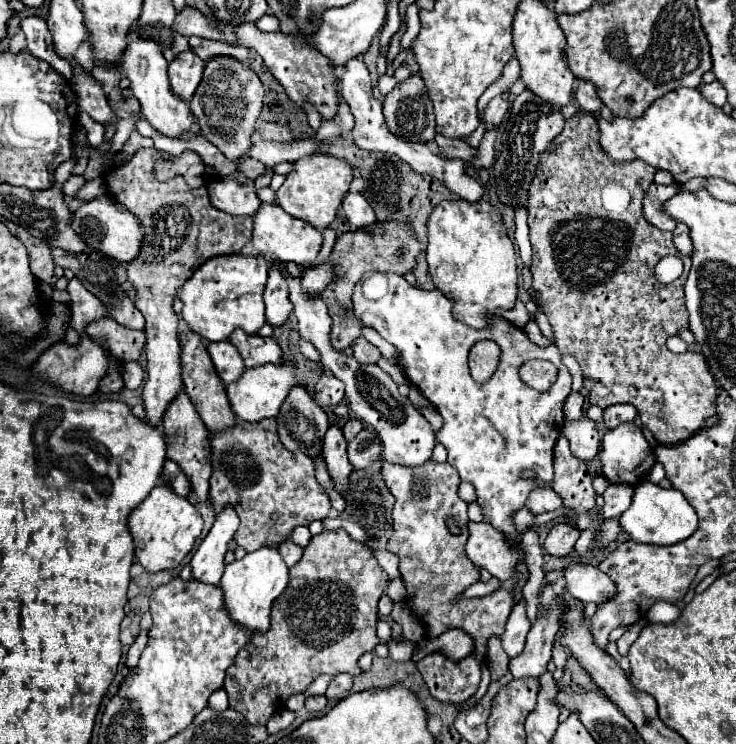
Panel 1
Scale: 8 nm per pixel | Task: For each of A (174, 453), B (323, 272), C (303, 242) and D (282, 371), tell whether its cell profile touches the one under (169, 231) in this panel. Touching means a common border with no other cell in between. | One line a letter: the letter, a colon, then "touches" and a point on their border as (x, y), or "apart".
A: touches (169, 406)
B: apart
C: touches (252, 228)
D: apart

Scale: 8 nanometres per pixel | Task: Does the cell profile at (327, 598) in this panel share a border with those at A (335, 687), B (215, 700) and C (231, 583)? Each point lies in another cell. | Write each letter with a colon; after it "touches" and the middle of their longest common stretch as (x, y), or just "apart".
A: touches (344, 672)
B: touches (227, 696)
C: touches (272, 605)

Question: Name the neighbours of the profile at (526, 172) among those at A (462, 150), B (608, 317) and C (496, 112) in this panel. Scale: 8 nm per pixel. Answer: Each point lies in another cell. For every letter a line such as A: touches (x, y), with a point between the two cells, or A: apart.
A: apart
B: touches (538, 163)
C: touches (506, 113)

